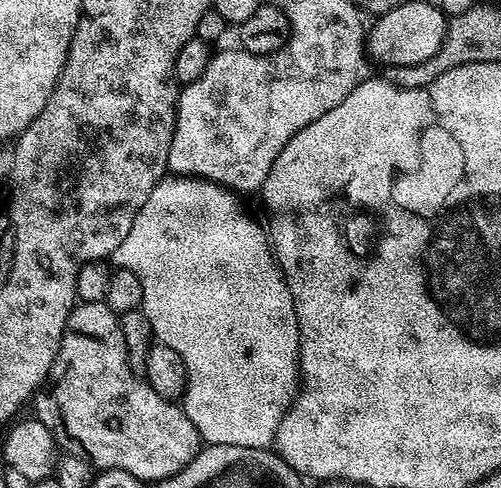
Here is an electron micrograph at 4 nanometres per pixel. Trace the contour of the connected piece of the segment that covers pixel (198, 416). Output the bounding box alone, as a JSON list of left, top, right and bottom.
[113,177,301,449]

